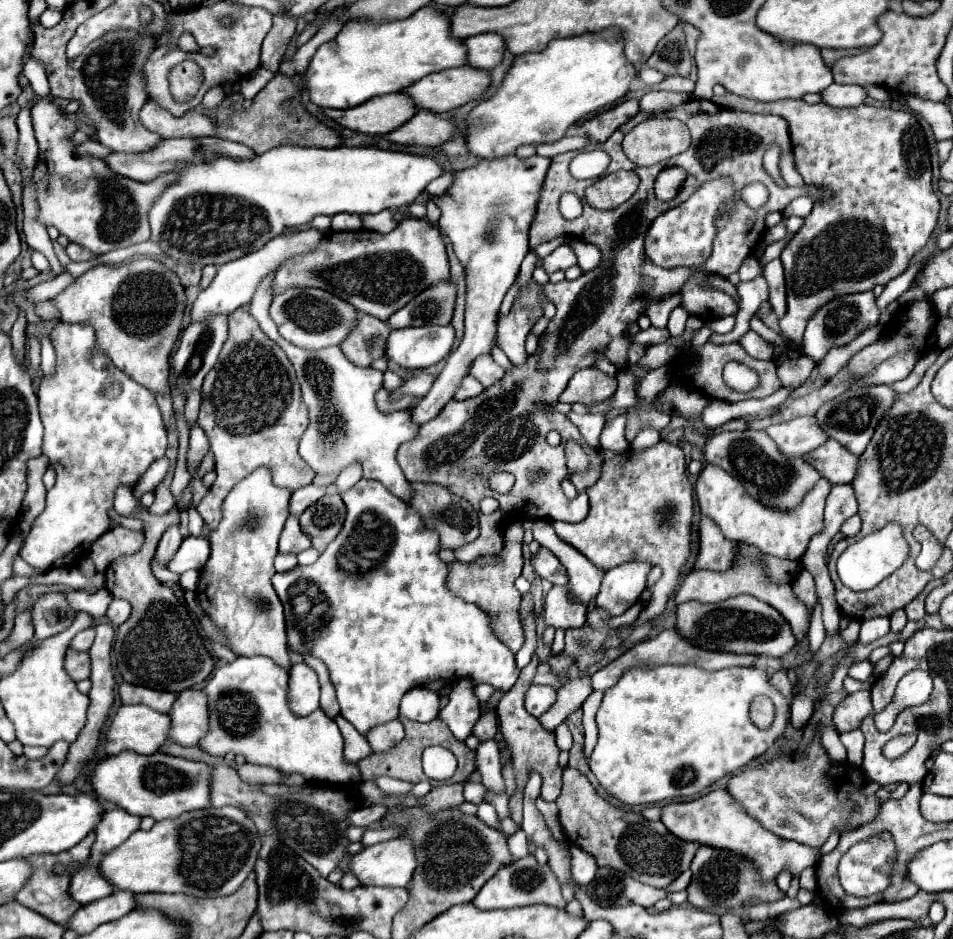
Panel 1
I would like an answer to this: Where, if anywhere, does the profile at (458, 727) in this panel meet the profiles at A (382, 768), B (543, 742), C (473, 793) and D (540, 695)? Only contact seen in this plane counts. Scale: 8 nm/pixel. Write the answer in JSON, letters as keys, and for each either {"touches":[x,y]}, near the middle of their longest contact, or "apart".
{"A":{"touches":[449,730]},"B":"apart","C":"apart","D":"apart"}

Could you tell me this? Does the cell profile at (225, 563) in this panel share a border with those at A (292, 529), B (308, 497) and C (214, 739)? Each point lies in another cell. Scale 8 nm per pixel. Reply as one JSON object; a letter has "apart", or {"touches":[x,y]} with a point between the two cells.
{"A":{"touches":[281,532]},"B":{"touches":[289,502]},"C":{"touches":[268,658]}}

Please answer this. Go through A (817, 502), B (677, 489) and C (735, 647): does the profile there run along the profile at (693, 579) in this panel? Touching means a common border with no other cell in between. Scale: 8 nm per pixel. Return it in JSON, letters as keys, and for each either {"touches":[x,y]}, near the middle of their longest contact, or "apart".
{"A":{"touches":[751,545]},"B":{"touches":[676,587]},"C":{"touches":[751,595]}}

